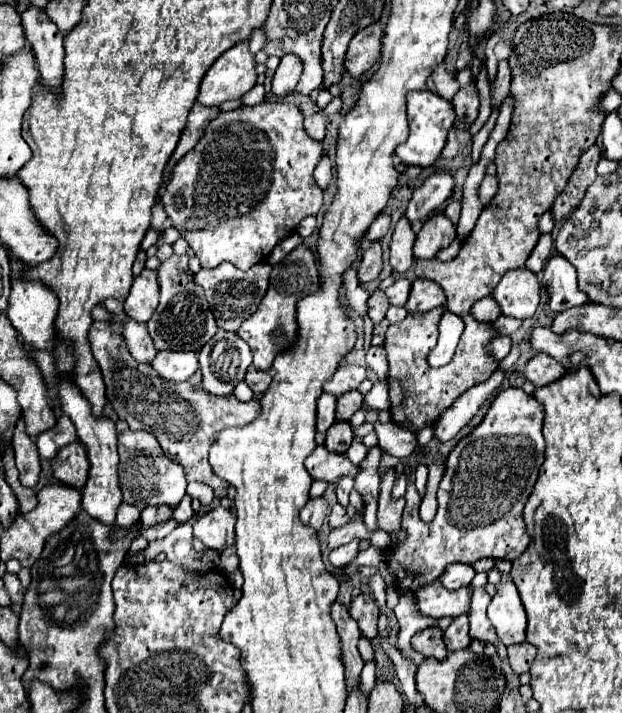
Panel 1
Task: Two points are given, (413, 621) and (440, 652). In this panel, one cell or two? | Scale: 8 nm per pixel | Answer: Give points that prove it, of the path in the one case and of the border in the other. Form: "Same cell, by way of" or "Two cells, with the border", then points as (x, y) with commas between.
Two cells, with the border (414, 651), (411, 644), (412, 637), (416, 635), (416, 633), (424, 631), (424, 629), (437, 627)

